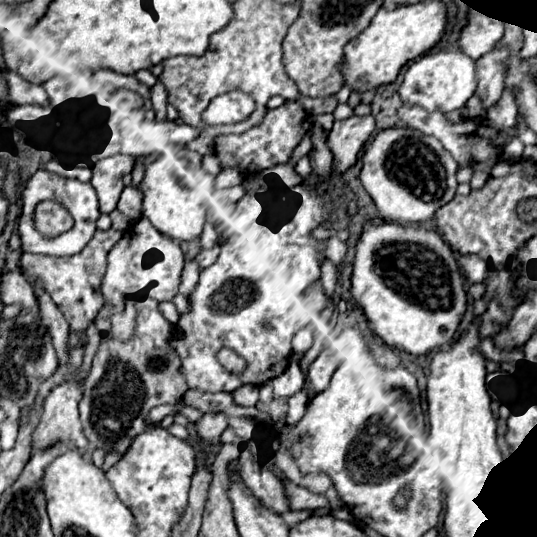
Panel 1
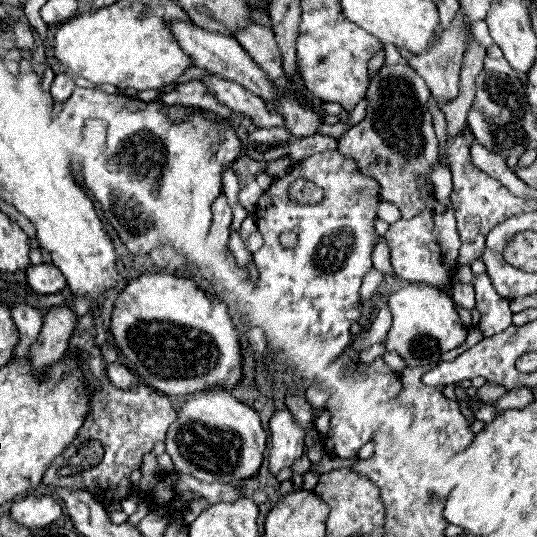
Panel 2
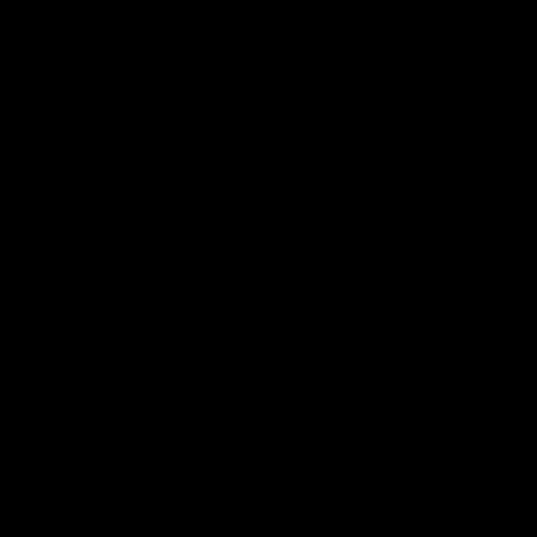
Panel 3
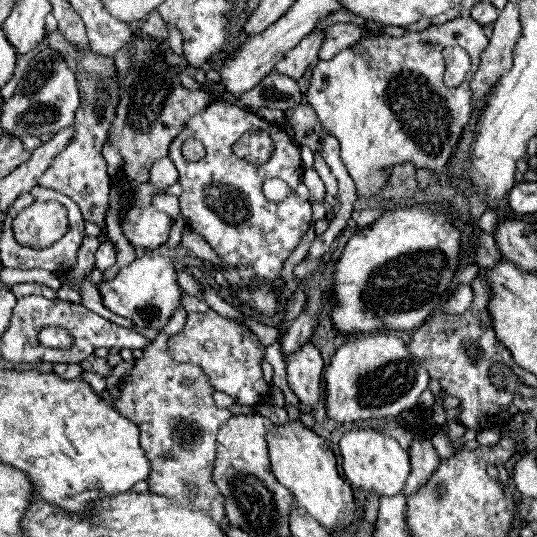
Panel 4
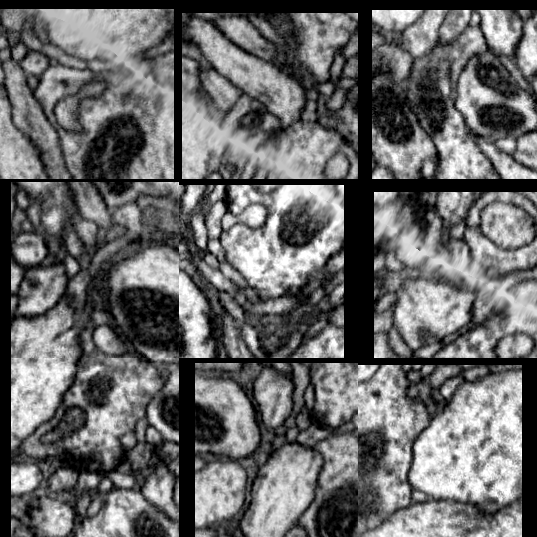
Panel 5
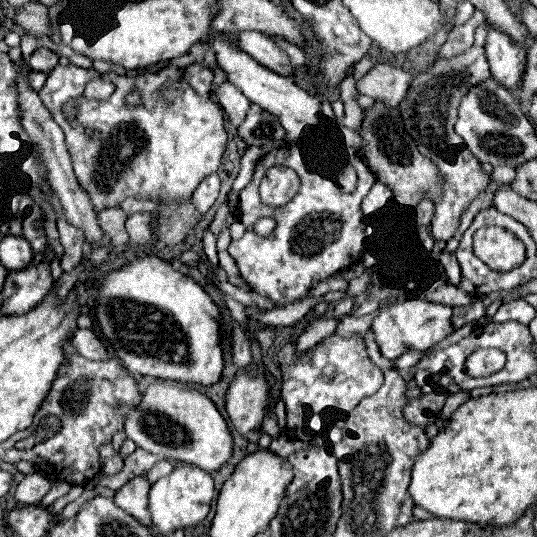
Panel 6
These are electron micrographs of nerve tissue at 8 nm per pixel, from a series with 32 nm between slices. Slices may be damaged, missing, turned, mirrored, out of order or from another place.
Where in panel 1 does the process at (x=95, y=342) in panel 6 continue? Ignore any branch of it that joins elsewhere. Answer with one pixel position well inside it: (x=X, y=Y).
(x=474, y=268)

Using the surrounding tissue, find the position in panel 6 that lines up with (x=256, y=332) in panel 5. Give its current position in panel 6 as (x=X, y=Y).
(x=261, y=343)

